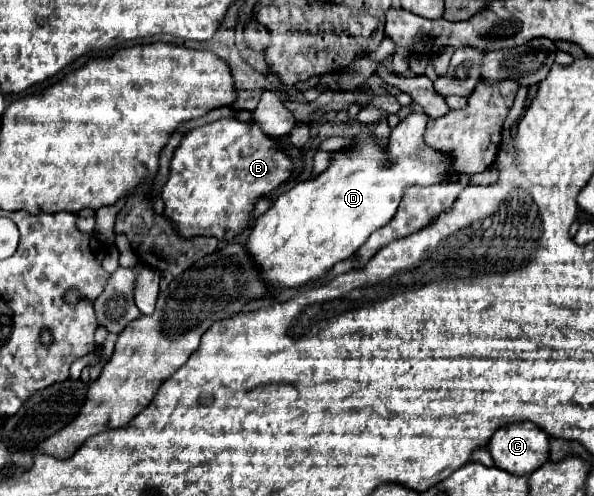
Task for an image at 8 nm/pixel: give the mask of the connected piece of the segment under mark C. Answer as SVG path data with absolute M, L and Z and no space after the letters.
M530 421L512 423L500 429L490 445L496 467L512 475L530 475L550 461L548 435Z

